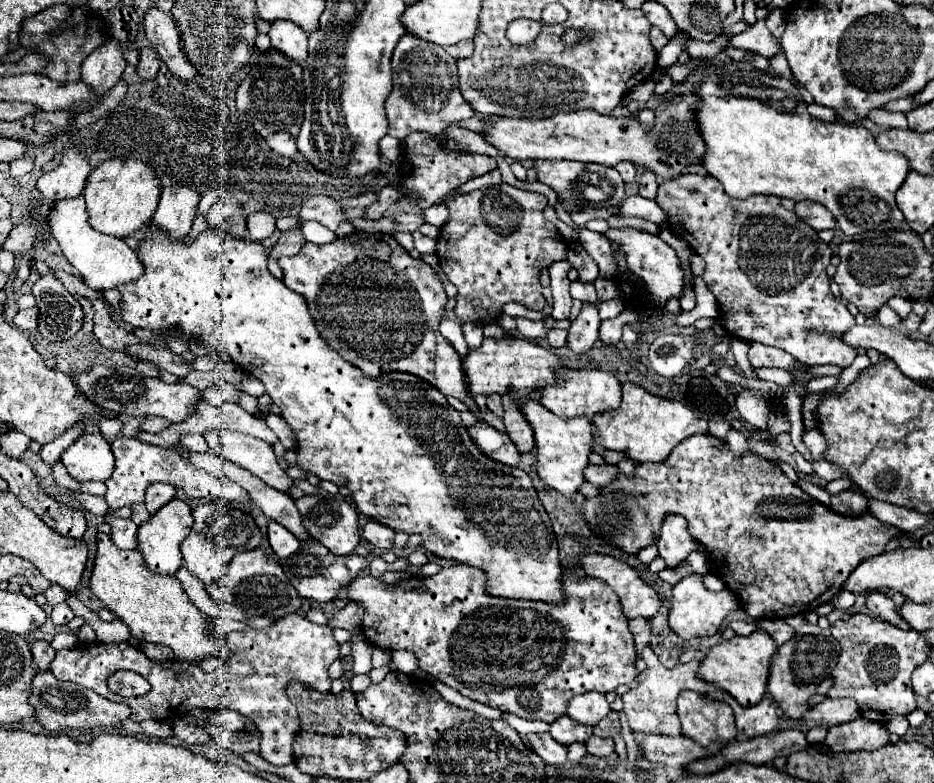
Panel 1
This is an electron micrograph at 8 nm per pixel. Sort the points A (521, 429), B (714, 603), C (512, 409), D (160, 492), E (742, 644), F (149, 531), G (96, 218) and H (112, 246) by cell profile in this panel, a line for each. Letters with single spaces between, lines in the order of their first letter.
A C
B
D
E
F
G
H

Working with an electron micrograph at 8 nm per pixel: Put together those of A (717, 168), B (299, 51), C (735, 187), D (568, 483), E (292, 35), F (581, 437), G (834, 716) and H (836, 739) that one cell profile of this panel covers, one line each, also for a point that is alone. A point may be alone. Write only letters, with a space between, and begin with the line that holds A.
A C
B E
D F
G
H

